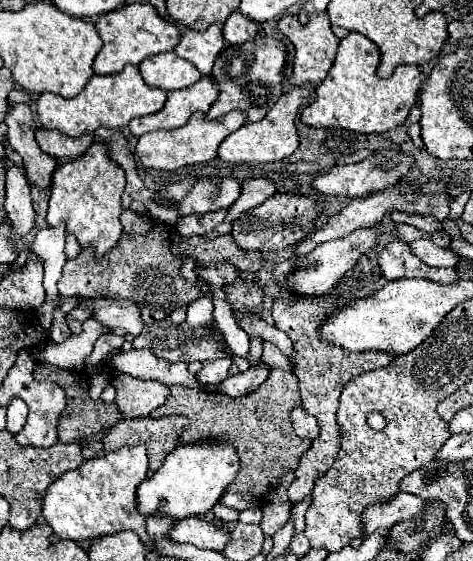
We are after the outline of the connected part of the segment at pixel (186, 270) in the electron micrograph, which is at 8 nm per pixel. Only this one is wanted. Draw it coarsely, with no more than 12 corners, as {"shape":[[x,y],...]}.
{"shape":[[184,258],[180,266],[182,278],[198,282],[194,272],[194,260]]}

